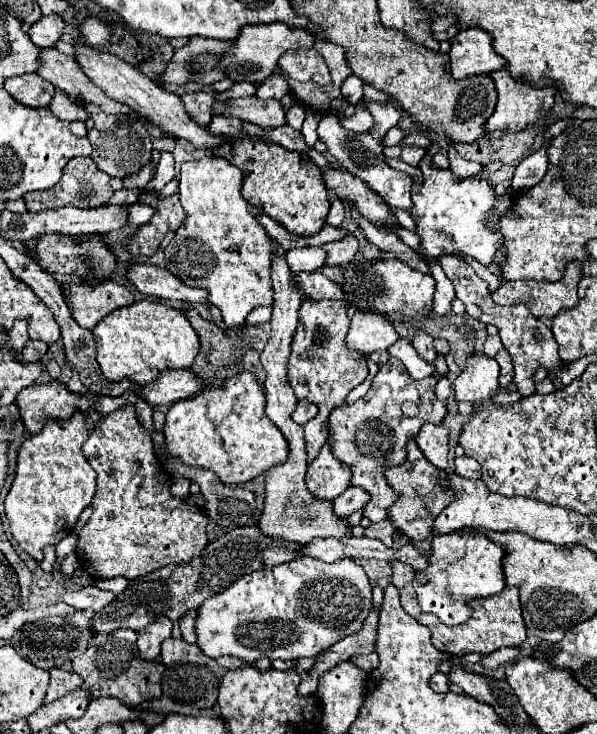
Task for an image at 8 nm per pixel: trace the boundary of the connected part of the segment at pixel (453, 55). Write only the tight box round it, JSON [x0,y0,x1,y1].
[450,28,504,80]

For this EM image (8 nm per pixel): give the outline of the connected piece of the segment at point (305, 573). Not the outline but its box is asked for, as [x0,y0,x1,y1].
[196,558,372,662]

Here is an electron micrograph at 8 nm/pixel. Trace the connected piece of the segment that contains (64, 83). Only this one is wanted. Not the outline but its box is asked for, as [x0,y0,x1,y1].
[38,48,130,114]

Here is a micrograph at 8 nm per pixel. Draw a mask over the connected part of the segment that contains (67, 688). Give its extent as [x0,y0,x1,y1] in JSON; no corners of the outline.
[44,668,82,704]

